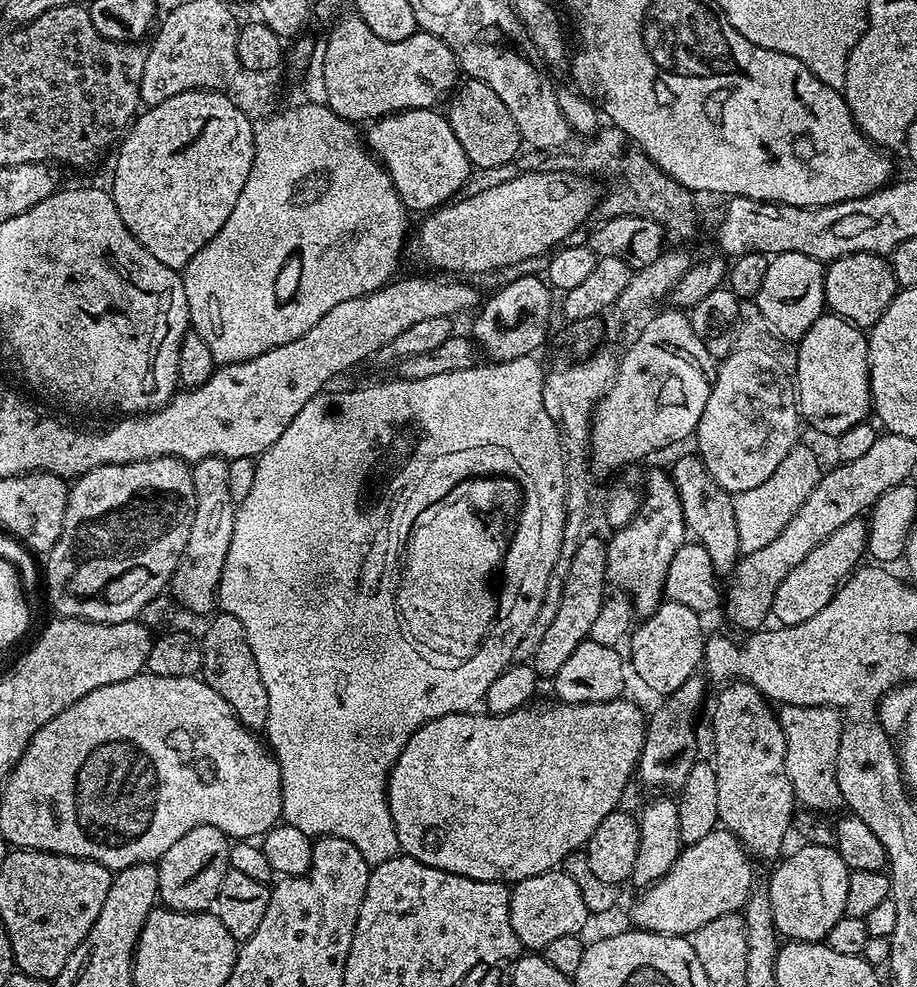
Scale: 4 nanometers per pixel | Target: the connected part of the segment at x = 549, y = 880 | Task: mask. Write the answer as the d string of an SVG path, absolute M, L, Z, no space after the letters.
M563 870L543 872L525 880L515 881L510 888L510 926L514 926L514 934L518 934L521 945L528 950L543 950L550 942L558 938L566 938L583 933L590 913L582 898L582 890L578 890L574 878L570 878Z

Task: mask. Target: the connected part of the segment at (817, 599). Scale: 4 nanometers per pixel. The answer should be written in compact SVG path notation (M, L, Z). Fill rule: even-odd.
M857 518L845 522L834 530L834 534L819 544L778 586L774 596L771 617L781 627L797 625L814 618L819 610L828 605L837 589L847 580L852 572L859 567L860 558L864 558L868 545L868 525L863 519Z

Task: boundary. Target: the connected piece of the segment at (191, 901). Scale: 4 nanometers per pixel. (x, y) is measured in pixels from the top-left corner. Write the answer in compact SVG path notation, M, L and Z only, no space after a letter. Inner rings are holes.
M194 826L190 834L182 834L166 854L156 864L158 870L158 900L163 907L173 908L176 912L207 912L215 905L218 886L222 886L222 878L230 871L228 866L228 849L230 838L222 830L214 826Z

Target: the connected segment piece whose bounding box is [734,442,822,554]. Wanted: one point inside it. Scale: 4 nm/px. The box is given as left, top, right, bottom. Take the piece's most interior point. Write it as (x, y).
(762, 513)

